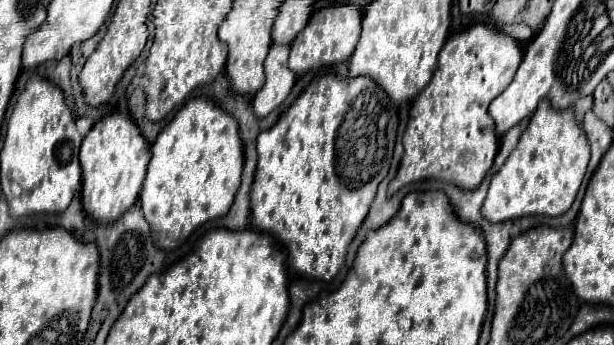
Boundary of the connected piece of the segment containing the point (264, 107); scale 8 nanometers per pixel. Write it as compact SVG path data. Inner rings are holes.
M273 45L265 59L265 85L257 91L253 99L253 113L257 117L267 117L277 109L291 93L295 83L295 73L287 67L289 45Z

